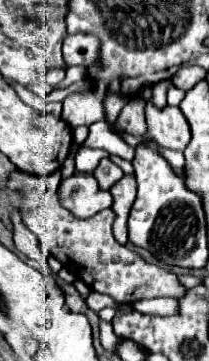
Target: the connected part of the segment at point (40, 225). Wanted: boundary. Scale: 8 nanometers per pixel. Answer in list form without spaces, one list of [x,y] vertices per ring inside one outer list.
[[[55,193],[47,205],[29,211],[23,217],[23,223],[31,233],[37,235],[39,245],[47,255],[53,255],[61,263],[67,263],[67,255],[69,255],[69,271],[77,279],[85,281],[97,293],[105,293],[115,301],[127,305],[151,297],[181,299],[187,289],[179,285],[175,273],[159,265],[149,265],[135,251],[115,241],[111,231],[113,219],[115,217],[89,217],[89,219],[69,217],[69,211],[59,203],[59,195]]]

